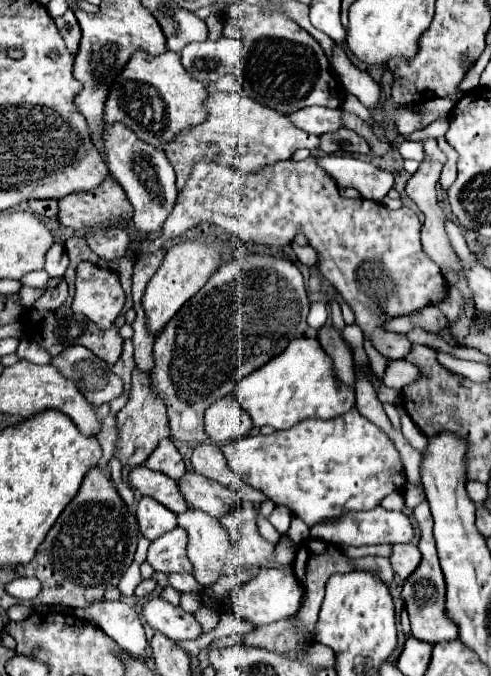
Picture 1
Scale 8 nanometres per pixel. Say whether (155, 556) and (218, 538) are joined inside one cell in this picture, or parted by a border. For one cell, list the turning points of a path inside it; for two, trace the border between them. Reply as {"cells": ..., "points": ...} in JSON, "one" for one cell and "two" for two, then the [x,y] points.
{"cells":"two","points":[[177,524],[183,527],[183,530],[186,530],[188,536],[186,551],[193,565],[192,574]]}

